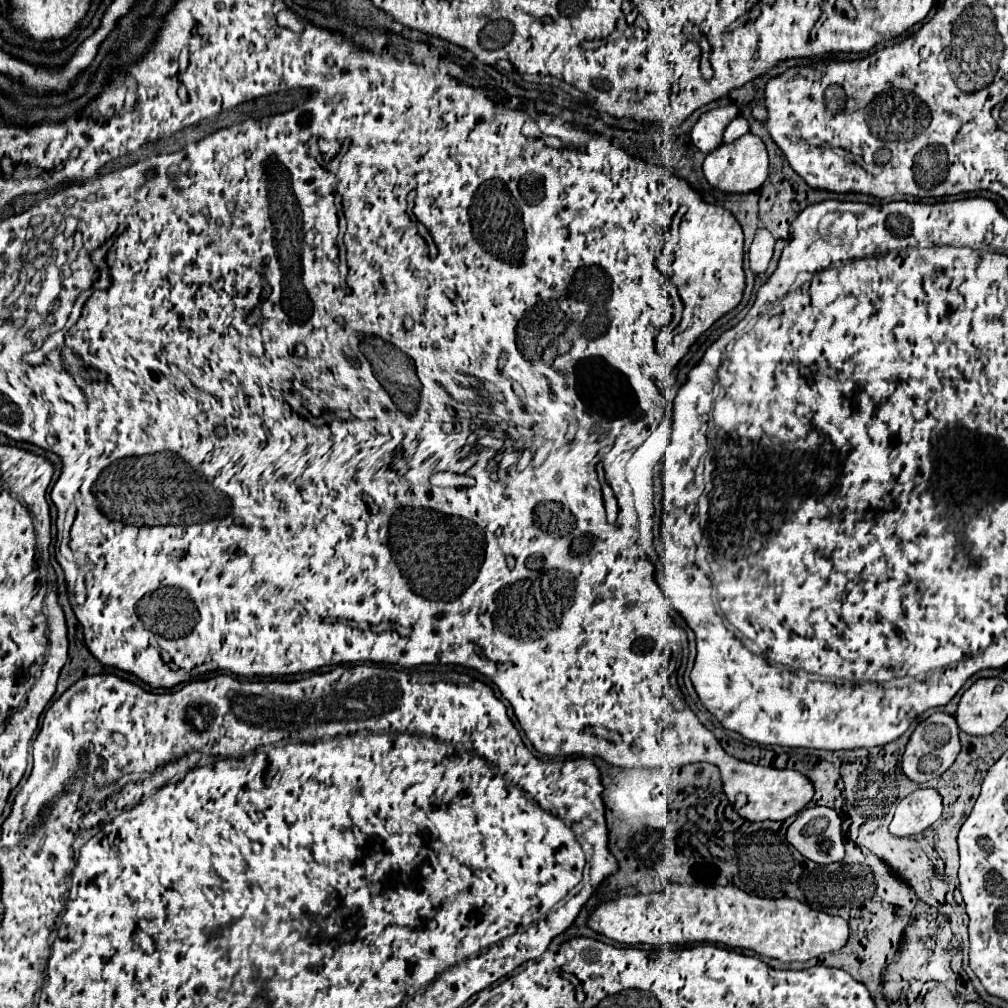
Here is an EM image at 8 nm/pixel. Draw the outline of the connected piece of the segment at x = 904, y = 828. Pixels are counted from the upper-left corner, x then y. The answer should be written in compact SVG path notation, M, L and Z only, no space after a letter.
M920 788L906 796L898 806L890 822L892 836L912 836L932 826L942 814L942 798L932 788Z

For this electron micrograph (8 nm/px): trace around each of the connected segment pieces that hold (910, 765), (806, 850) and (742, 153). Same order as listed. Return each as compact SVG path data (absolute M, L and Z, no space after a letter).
M934 712L914 728L904 752L902 770L910 780L922 784L922 782L940 778L954 764L958 752L960 752L960 740L958 740L956 720L946 712Z
M804 808L786 832L786 840L808 860L834 864L844 860L842 820L832 808Z
M748 132L744 138L736 140L732 146L720 146L720 148L712 150L706 156L704 164L702 164L702 172L704 172L708 184L714 190L728 192L728 194L758 192L760 186L768 178L768 152L766 152L766 146L758 136Z

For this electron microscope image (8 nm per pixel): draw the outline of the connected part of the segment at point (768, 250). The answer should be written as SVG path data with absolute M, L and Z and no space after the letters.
M760 228L750 246L750 268L754 274L762 274L768 270L772 252L774 252L774 238L772 234L768 234L768 230Z

